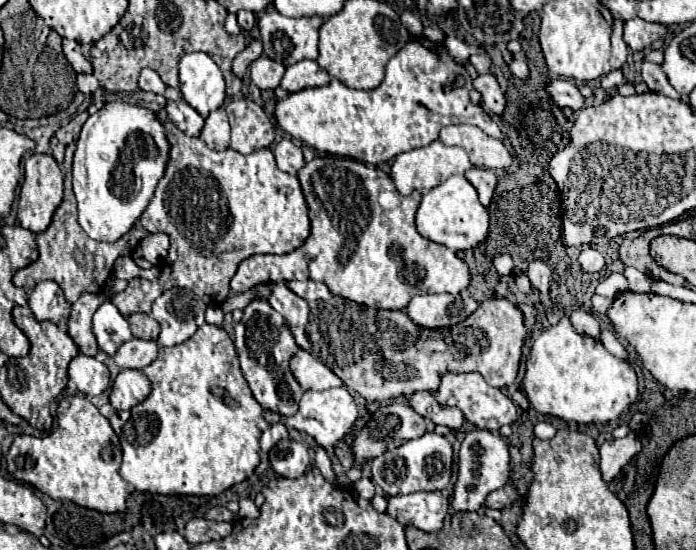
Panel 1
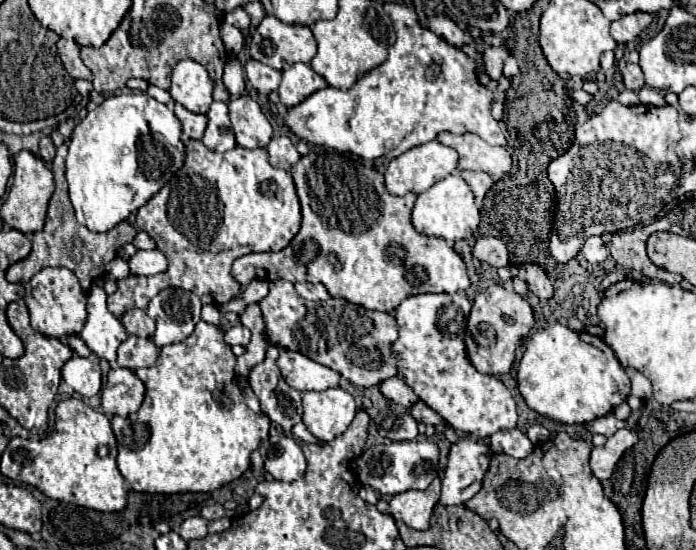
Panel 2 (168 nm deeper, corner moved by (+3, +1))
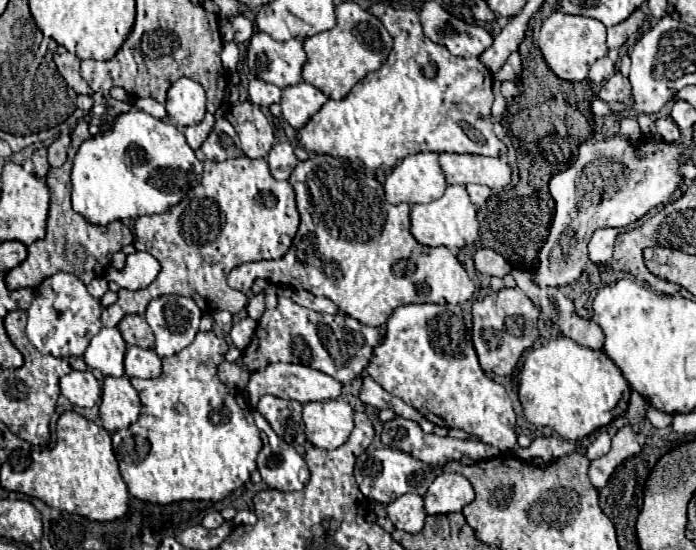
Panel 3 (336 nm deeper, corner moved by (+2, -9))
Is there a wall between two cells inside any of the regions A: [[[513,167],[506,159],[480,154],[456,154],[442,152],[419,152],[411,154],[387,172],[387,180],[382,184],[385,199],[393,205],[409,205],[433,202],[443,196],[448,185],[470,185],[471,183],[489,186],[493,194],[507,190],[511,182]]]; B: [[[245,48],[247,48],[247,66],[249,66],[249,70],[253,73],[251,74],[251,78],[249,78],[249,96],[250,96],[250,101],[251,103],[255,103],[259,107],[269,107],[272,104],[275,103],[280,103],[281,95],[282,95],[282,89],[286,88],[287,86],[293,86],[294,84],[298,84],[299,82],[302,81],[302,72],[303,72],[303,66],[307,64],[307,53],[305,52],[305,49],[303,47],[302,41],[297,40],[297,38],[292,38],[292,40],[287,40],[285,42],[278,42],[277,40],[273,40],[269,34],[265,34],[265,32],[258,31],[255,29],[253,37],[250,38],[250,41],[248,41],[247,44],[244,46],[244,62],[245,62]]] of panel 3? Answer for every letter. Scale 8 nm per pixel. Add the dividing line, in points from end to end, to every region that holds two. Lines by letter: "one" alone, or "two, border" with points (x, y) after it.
A: two, border (438, 155), (443, 176), (448, 184)
B: two, border (251, 76), (259, 77), (282, 88)

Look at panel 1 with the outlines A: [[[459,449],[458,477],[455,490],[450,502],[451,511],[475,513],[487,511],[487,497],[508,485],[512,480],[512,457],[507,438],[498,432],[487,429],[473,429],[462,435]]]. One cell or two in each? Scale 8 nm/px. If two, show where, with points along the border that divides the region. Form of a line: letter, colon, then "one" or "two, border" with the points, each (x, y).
A: one

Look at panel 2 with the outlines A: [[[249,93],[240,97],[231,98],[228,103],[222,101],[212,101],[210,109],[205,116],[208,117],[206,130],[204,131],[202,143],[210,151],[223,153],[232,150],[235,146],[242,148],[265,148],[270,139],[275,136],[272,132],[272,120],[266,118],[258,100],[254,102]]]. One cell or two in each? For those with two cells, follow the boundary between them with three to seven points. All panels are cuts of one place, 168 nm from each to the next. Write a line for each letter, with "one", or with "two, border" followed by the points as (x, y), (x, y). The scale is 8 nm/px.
A: two, border (227, 103), (228, 116), (237, 145)

